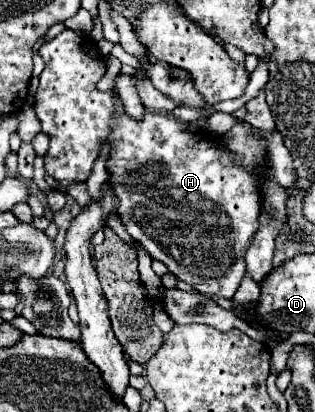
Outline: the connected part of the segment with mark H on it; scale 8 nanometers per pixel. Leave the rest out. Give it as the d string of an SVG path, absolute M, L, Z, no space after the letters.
M64 28L52 42L46 42L40 48L40 56L46 68L40 74L34 110L42 122L42 130L50 136L50 148L44 156L46 172L56 178L62 188L68 188L70 182L86 180L94 160L98 158L100 144L110 140L112 150L106 170L112 174L110 182L120 200L118 216L128 234L140 242L152 258L164 262L178 280L192 284L202 294L218 294L230 300L246 272L244 254L258 230L260 178L234 166L232 156L220 138L216 142L216 136L206 130L200 134L186 132L186 122L178 122L170 112L146 112L142 122L130 118L120 98L96 88L98 80L106 74L106 64L90 36Z

